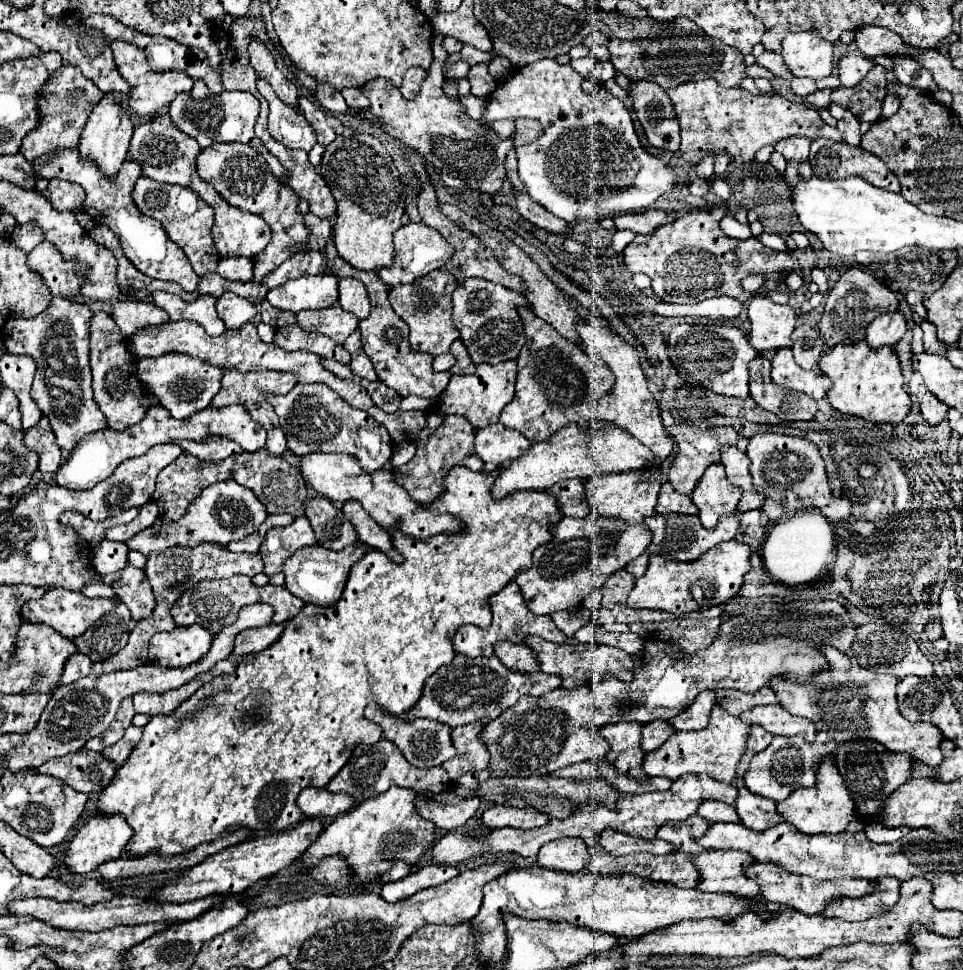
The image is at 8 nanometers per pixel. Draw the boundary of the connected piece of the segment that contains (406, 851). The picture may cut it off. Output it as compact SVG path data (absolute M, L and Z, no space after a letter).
M390 787L386 793L366 799L360 805L356 805L352 811L338 815L326 829L324 833L318 837L318 841L314 841L302 855L300 855L300 871L298 875L306 873L306 869L314 867L318 861L322 861L324 857L330 855L342 855L346 865L350 865L350 869L354 869L354 877L358 877L358 881L372 881L374 877L378 877L378 873L386 873L388 865L376 865L382 861L406 861L408 865L418 865L422 855L434 845L434 825L426 819L422 819L416 813L414 807L414 799L416 793L410 789L402 789L402 787Z

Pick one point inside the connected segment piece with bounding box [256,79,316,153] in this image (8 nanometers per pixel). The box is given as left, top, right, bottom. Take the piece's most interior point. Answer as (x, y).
(285, 125)

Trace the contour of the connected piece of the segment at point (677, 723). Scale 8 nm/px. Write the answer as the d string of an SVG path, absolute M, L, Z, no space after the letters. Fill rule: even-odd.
M700 693L694 703L686 709L686 713L680 713L676 717L672 717L668 723L676 729L676 731L700 731L708 725L710 719L710 709L716 703L716 695L714 693Z

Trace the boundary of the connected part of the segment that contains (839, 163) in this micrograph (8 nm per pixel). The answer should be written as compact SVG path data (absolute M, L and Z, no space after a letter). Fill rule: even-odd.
M818 139L818 141L812 141L808 163L812 165L812 173L816 177L858 175L864 181L868 181L870 185L876 185L876 187L892 191L892 193L900 193L900 183L898 183L896 175L890 169L886 169L884 161L880 161L872 153L866 153L862 147L852 147L852 145L846 145L846 143L832 143L830 139Z

